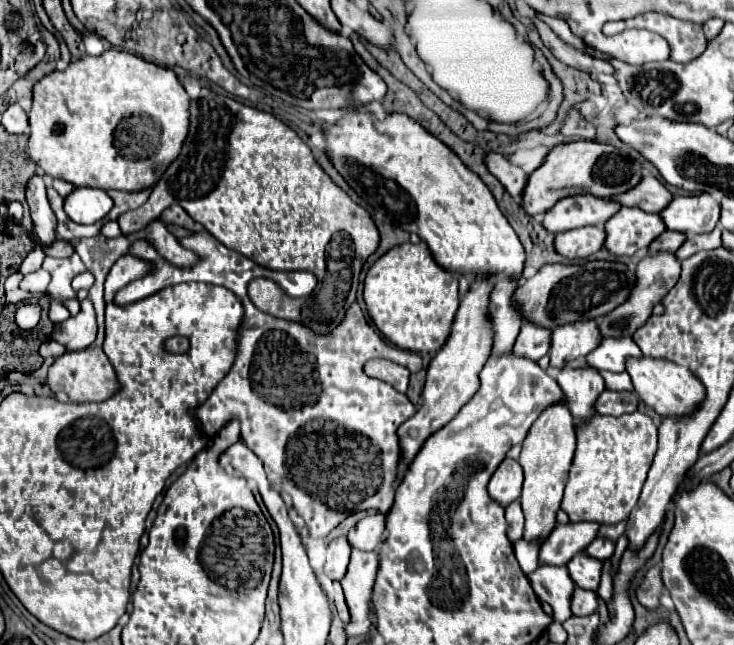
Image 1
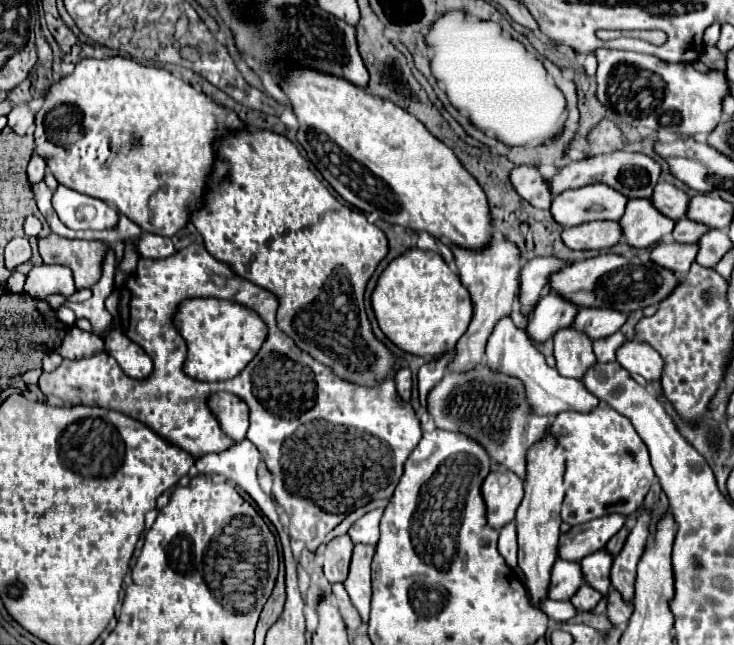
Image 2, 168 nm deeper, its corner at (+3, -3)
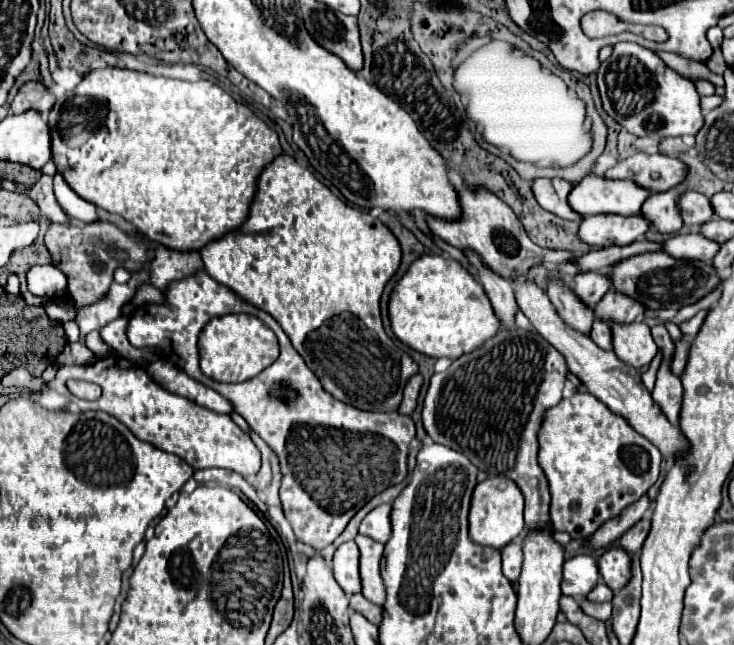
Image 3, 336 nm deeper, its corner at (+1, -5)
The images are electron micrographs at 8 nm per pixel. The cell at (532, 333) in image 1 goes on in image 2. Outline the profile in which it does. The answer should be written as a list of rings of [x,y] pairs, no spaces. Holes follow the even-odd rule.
[[[546,294],[538,300],[534,314],[528,324],[528,334],[536,342],[548,342],[556,330],[566,328],[572,324],[572,318],[576,318],[578,310],[568,302],[566,298],[560,298],[560,294]]]

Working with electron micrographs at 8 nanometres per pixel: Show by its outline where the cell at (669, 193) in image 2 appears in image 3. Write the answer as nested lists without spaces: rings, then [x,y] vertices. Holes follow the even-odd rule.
[[[692,190],[682,192],[678,204],[680,204],[684,226],[688,230],[696,230],[700,224],[710,220],[710,216],[714,214],[710,208],[710,200],[698,192],[692,192]]]

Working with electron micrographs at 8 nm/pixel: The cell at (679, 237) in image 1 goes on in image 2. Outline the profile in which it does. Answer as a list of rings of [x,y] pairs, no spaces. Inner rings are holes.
[[[682,218],[676,222],[676,228],[672,232],[672,238],[676,242],[684,242],[684,244],[692,244],[692,242],[698,242],[700,234],[708,232],[710,226],[704,226],[702,222],[692,222],[688,218]]]

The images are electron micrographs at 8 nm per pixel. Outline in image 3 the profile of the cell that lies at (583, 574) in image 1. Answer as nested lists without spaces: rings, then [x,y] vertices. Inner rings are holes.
[[[620,546],[608,548],[596,562],[600,576],[608,588],[616,592],[622,588],[622,584],[626,584],[626,576],[630,576],[630,556]]]

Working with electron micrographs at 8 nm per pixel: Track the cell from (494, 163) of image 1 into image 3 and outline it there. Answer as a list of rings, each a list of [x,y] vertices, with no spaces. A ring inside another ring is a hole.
[[[562,178],[532,180],[532,194],[544,210],[548,210],[560,218],[566,218],[566,220],[580,220],[580,216],[566,204],[566,196],[568,196],[570,188],[572,188],[572,184]]]

